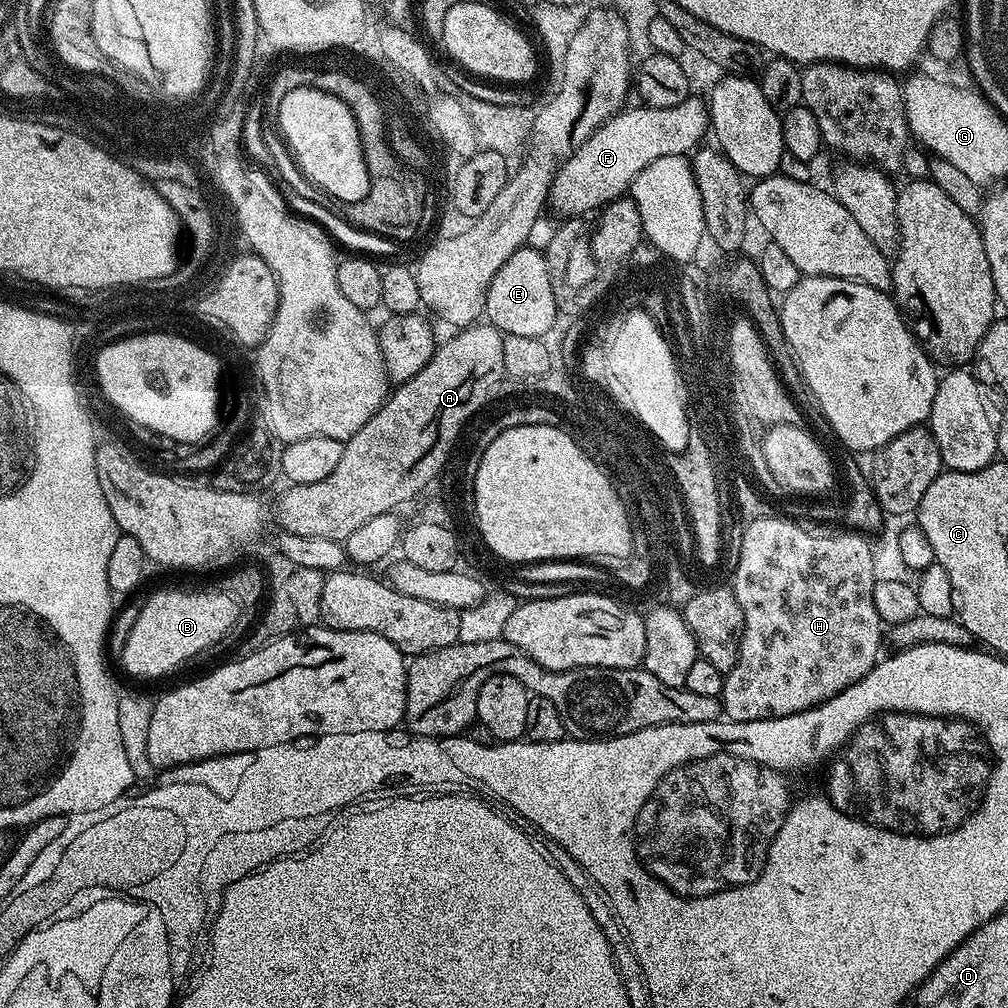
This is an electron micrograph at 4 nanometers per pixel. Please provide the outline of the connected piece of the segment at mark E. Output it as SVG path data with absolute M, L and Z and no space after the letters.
M525 246L510 254L510 258L502 262L502 270L494 274L494 282L490 282L490 290L486 294L484 316L487 323L493 324L505 336L544 338L557 327L556 309L558 303L550 284L545 253Z

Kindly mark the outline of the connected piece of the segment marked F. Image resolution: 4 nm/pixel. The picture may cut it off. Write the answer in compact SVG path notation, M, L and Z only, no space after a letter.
M689 98L678 102L678 106L669 108L639 107L628 106L616 115L610 116L597 132L592 133L591 138L581 148L576 149L576 153L565 164L561 164L556 171L556 177L552 179L552 188L548 192L547 203L550 208L561 212L564 218L580 218L586 214L583 212L592 212L597 207L596 212L601 206L607 206L623 197L631 189L636 175L646 170L650 162L667 156L687 157L693 150L701 147L703 140L700 139L704 135L706 137L709 135L708 105L703 99Z

